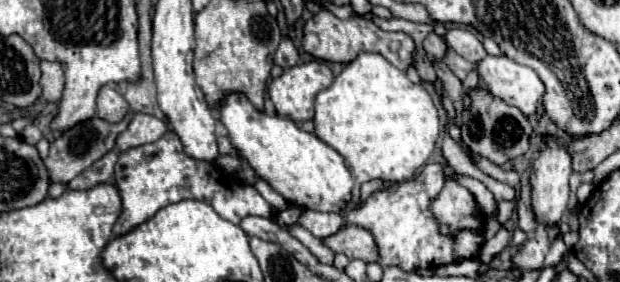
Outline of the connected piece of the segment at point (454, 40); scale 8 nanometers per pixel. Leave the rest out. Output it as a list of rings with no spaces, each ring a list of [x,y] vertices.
[[[451,28],[445,36],[447,48],[453,48],[459,56],[463,56],[469,62],[479,62],[487,56],[481,40],[477,40],[469,30],[465,28]]]

